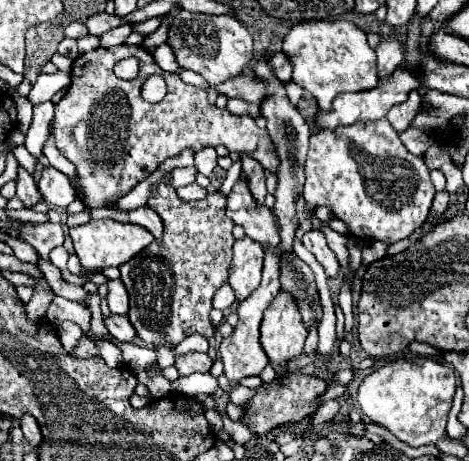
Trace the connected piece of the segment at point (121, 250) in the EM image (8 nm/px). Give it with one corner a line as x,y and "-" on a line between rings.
112,219
102,221
88,221
86,225
70,227
70,237
74,241
76,255
80,259
80,265
84,269
96,269
96,267
120,267
122,263
130,261
136,253
140,253
144,247
152,243
152,233
148,233
140,225
132,223
118,223

